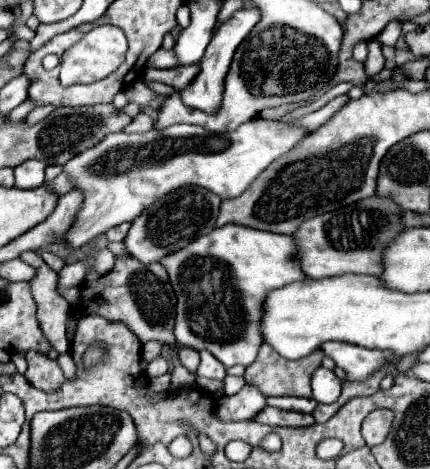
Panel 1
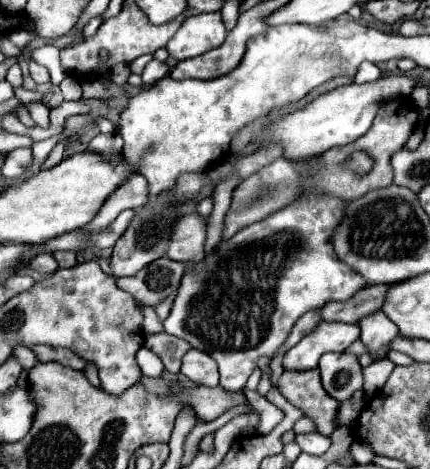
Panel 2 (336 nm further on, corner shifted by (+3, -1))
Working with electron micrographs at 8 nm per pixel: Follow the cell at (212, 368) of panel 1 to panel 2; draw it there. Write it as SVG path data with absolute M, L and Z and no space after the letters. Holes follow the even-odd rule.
M191 349L183 357L181 373L187 375L195 385L207 385L217 387L219 385L219 371L213 357L207 353L201 353L199 349Z

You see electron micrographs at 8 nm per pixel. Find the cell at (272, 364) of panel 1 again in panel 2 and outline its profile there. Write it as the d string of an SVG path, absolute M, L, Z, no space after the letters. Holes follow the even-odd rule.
M285 369L277 381L277 389L283 397L299 407L305 417L309 417L321 435L331 435L335 431L335 413L339 403L325 393L319 377L319 369L309 371L289 371Z

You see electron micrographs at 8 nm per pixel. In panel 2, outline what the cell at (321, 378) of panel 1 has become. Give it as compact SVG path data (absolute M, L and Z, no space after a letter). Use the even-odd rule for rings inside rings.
M325 353L319 361L319 369L325 391L337 401L349 399L353 391L363 387L361 365L357 363L355 355Z

